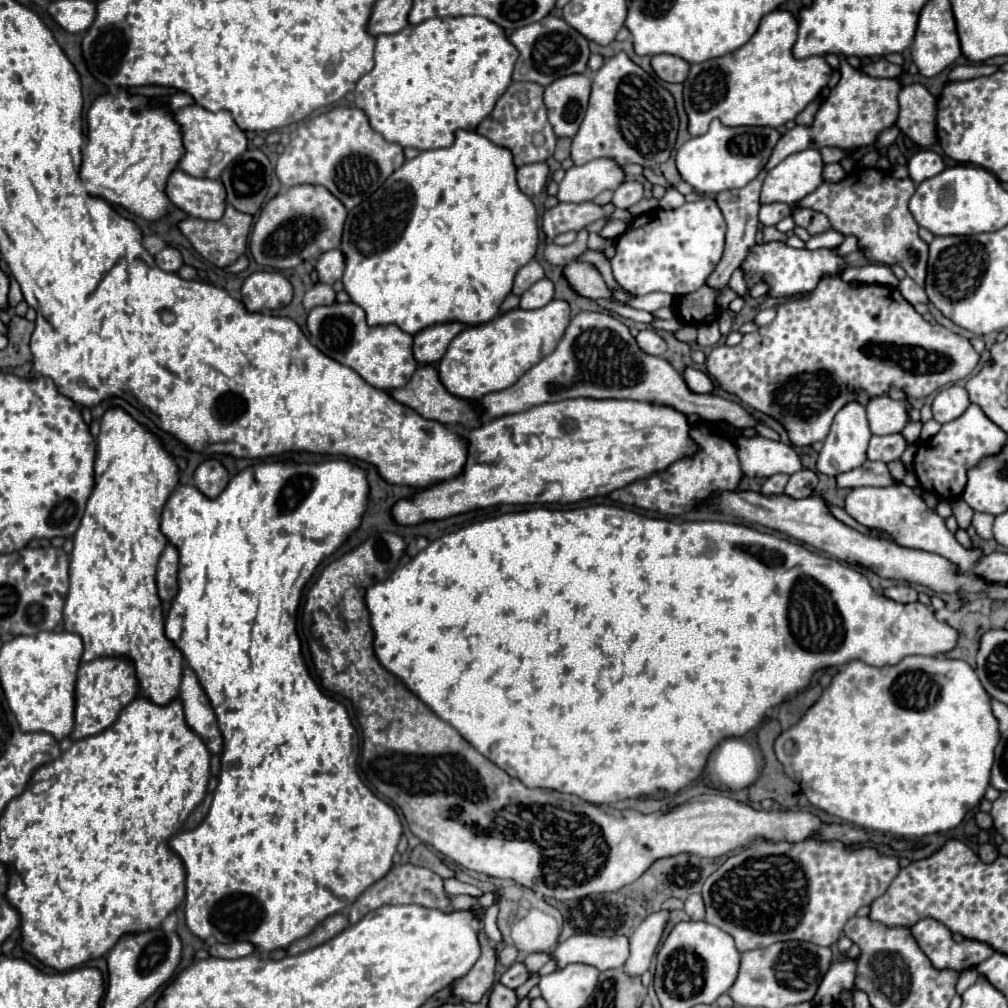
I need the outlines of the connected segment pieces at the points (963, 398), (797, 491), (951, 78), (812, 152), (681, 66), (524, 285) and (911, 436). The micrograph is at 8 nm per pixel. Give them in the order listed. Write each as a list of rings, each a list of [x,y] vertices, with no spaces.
[[[952,384],[936,394],[936,398],[932,402],[934,420],[940,424],[946,424],[946,422],[958,418],[968,406],[970,406],[970,398],[968,398],[966,388]]]
[[[800,470],[790,476],[790,482],[786,484],[786,494],[792,498],[806,498],[814,492],[818,484],[818,476],[814,470]]]
[[[962,64],[962,66],[954,66],[952,72],[948,74],[948,82],[958,82],[958,80],[972,80],[972,78],[980,78],[980,76],[990,76],[994,74],[998,68],[996,66],[986,66],[986,64]]]
[[[806,148],[802,152],[786,156],[778,166],[768,170],[762,184],[762,204],[784,202],[796,204],[802,196],[808,196],[824,182],[822,178],[824,162],[816,148]]]
[[[658,54],[658,56],[652,56],[652,68],[666,82],[684,82],[688,76],[690,64],[678,56]]]
[[[530,260],[526,266],[522,266],[522,268],[516,272],[512,292],[514,292],[516,296],[520,296],[522,292],[526,292],[526,290],[528,290],[534,282],[538,282],[540,278],[544,278],[542,266],[540,266],[536,260]]]
[[[918,420],[918,422],[908,422],[908,424],[906,424],[906,428],[902,430],[902,434],[904,434],[904,438],[908,440],[908,444],[914,444],[914,440],[918,440],[920,428],[922,428],[922,422],[920,422],[920,420]]]

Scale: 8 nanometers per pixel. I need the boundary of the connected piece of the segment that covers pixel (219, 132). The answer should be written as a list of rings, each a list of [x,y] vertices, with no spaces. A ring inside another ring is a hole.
[[[198,104],[186,106],[176,112],[176,122],[182,126],[184,134],[184,148],[186,154],[180,160],[178,168],[188,172],[190,176],[200,176],[200,178],[220,178],[224,168],[242,152],[248,148],[248,138],[244,130],[238,128],[230,112],[220,110],[220,112],[210,112]]]

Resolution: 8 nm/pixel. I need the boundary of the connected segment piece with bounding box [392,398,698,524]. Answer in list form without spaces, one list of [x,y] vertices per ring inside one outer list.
[[[574,398],[540,404],[526,412],[486,420],[466,438],[470,444],[464,472],[410,500],[398,500],[392,508],[396,522],[442,520],[494,504],[572,504],[606,496],[698,452],[698,444],[690,440],[686,414],[638,400]]]

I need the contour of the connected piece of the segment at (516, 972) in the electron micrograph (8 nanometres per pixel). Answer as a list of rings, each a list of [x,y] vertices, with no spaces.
[[[516,962],[516,964],[512,964],[510,968],[506,968],[506,972],[500,976],[500,982],[506,986],[506,988],[512,988],[512,990],[516,990],[520,984],[524,984],[526,980],[528,980],[528,970],[526,970],[526,966],[522,964],[522,962]]]

